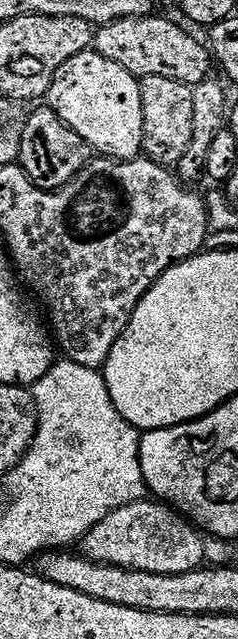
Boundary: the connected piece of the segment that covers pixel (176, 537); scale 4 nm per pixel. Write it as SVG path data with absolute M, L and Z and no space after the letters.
M143 501L124 505L124 509L116 509L116 513L108 513L104 521L100 521L80 540L80 548L81 554L95 563L175 575L203 566L206 547L201 538L199 528L175 508L162 501Z

